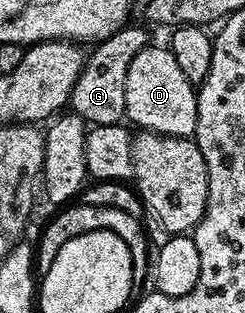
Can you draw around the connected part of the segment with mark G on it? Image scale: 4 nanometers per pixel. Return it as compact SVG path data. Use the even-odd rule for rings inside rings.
M126 24L111 36L100 39L88 51L85 67L79 72L79 80L75 80L75 88L69 97L72 113L80 115L87 124L116 126L125 118L127 68L131 68L131 60L135 60L135 56L139 56L143 47L151 42L143 27L133 25Z

